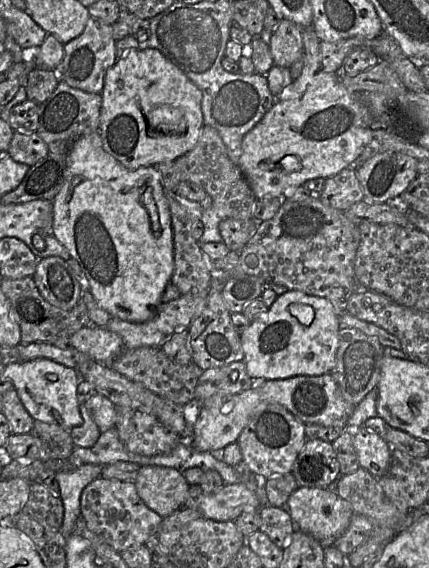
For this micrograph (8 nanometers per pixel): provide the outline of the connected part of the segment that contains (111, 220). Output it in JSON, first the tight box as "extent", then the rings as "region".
{"extent":[53,131,174,320],"region":[[[98,131],[78,138],[66,154],[67,176],[53,202],[53,236],[80,264],[98,304],[121,320],[150,320],[174,271],[173,229],[169,203],[157,167],[129,169],[103,148]]]}

